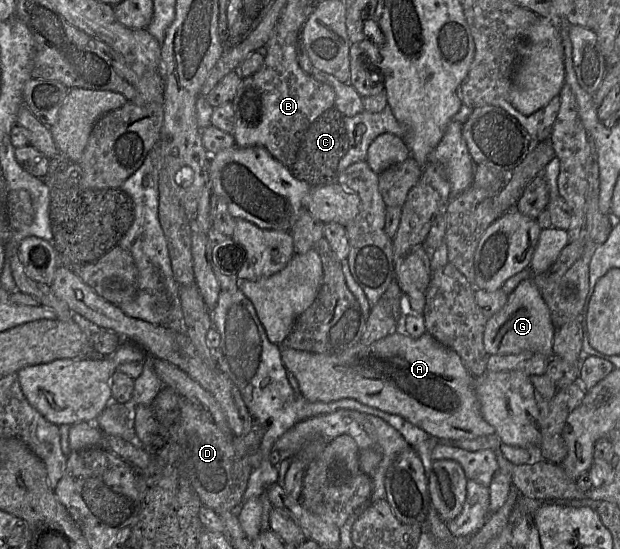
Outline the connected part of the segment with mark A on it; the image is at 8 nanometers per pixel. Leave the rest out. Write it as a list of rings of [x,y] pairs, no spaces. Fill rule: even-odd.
[[[397,330],[370,345],[358,342],[334,355],[281,348],[281,359],[287,371],[297,380],[300,393],[308,402],[329,403],[353,399],[385,413],[398,415],[425,431],[429,437],[440,441],[473,439],[495,434],[495,429],[482,416],[475,391],[475,377],[468,372],[456,352],[440,344],[428,333],[413,339],[402,330]]]

